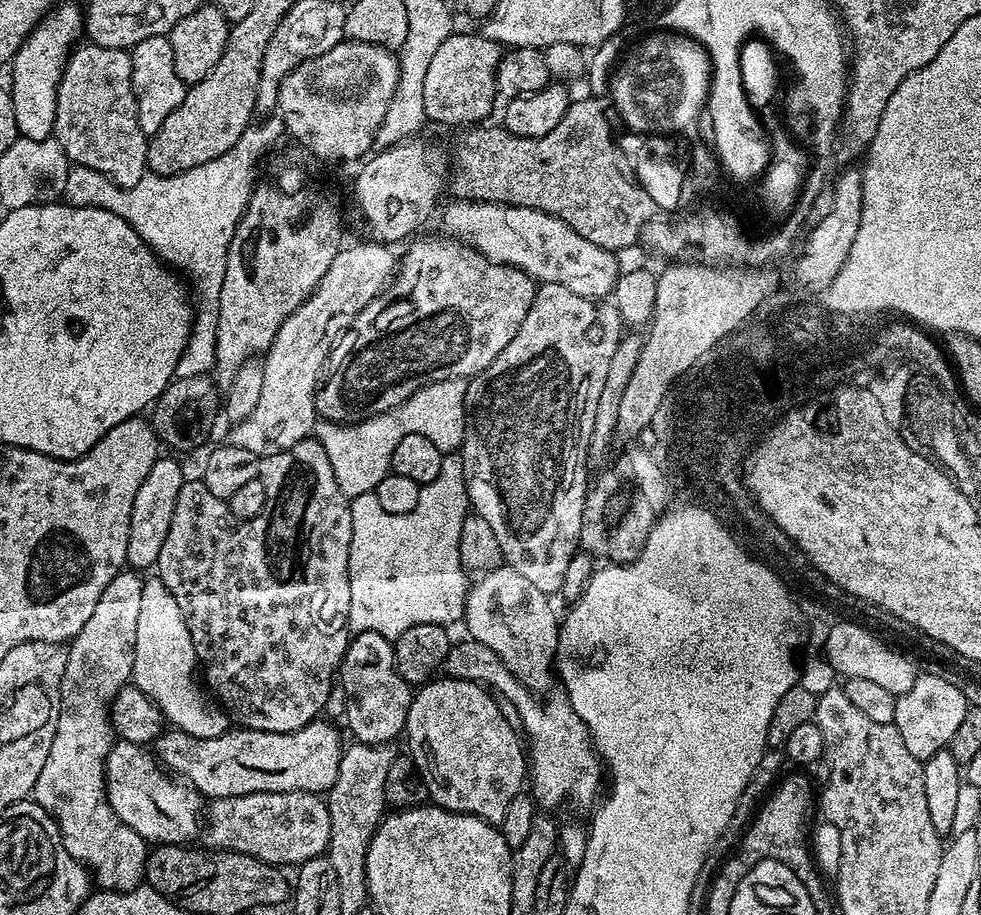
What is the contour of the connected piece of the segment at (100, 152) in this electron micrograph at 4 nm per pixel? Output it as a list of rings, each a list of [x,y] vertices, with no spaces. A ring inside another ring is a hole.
[[[88,42],[72,52],[57,89],[54,138],[72,164],[90,166],[118,186],[133,188],[148,172],[148,141],[138,126],[132,57],[125,49]]]

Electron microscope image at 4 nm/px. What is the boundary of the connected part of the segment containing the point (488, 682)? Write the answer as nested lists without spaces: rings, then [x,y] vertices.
[[[463,638],[464,640],[456,640],[452,648],[448,652],[448,657],[444,659],[443,671],[449,677],[457,680],[475,680],[487,686],[493,693],[500,693],[514,704],[515,710],[521,718],[521,729],[526,737],[526,764],[530,769],[530,795],[537,805],[544,810],[556,810],[560,803],[567,798],[568,795],[580,796],[584,792],[584,788],[580,784],[584,784],[587,780],[592,780],[596,776],[596,764],[598,765],[598,753],[593,745],[592,736],[588,732],[588,727],[582,722],[582,718],[578,718],[578,714],[573,710],[567,699],[548,700],[543,704],[541,697],[535,692],[531,692],[525,684],[519,684],[514,678],[514,674],[510,674],[510,670],[506,670],[506,666],[498,658],[498,654],[494,654],[494,650],[490,650],[490,646],[482,646],[482,642],[471,638]]]

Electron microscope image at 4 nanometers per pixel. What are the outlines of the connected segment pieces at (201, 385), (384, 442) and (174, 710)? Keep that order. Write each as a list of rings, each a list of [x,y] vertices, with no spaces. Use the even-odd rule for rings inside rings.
[[[211,375],[194,378],[173,379],[158,399],[150,412],[150,423],[161,445],[177,448],[180,452],[188,452],[196,448],[212,432],[216,424],[216,415],[222,412],[222,388],[220,390]]]
[[[463,379],[433,380],[388,412],[369,416],[356,424],[325,423],[324,433],[319,433],[318,439],[330,458],[330,466],[334,466],[334,478],[338,478],[342,494],[351,498],[375,492],[378,482],[392,471],[394,446],[398,446],[408,434],[422,434],[430,438],[440,452],[455,453],[464,443],[464,396],[467,392],[468,386]]]
[[[159,578],[144,580],[131,683],[156,701],[165,721],[173,729],[198,738],[214,738],[230,727],[227,711],[209,695],[198,679],[196,651],[186,618],[182,618],[182,606],[178,606],[174,594],[170,594]]]

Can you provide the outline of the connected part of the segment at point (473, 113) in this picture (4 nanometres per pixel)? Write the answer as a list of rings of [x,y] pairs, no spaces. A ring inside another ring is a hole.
[[[457,31],[450,35],[435,51],[434,58],[426,73],[424,82],[424,102],[427,119],[433,124],[464,124],[460,126],[476,126],[492,112],[492,103],[496,100],[496,80],[498,84],[498,73],[502,59],[501,45],[495,40],[486,38],[482,34],[476,36],[472,32]]]

